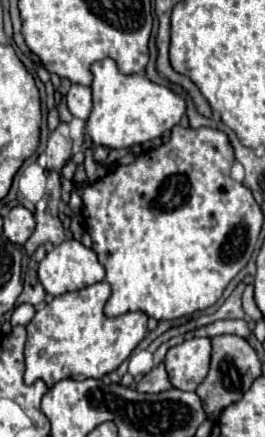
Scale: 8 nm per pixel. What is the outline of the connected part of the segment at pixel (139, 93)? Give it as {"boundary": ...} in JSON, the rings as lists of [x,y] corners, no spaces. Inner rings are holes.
{"boundary":[[[111,59],[93,63],[91,73],[93,109],[87,119],[87,135],[97,147],[123,149],[151,141],[175,127],[185,113],[185,101],[171,89],[157,85],[143,75],[123,75]]]}

